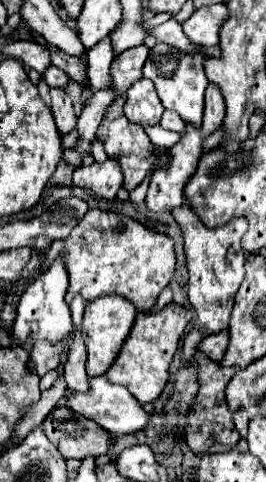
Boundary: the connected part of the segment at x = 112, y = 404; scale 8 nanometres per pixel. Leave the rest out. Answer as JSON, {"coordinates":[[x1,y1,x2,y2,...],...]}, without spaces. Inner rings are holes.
{"coordinates":[[105,375,101,377,91,377,89,379,89,389,85,393,69,393,63,399,63,405,99,425,103,425,109,433,113,435,127,435,127,433,135,433,139,429,143,429,147,425,147,413,143,411,141,403,129,395,129,391,121,385,109,383,109,379]]}

